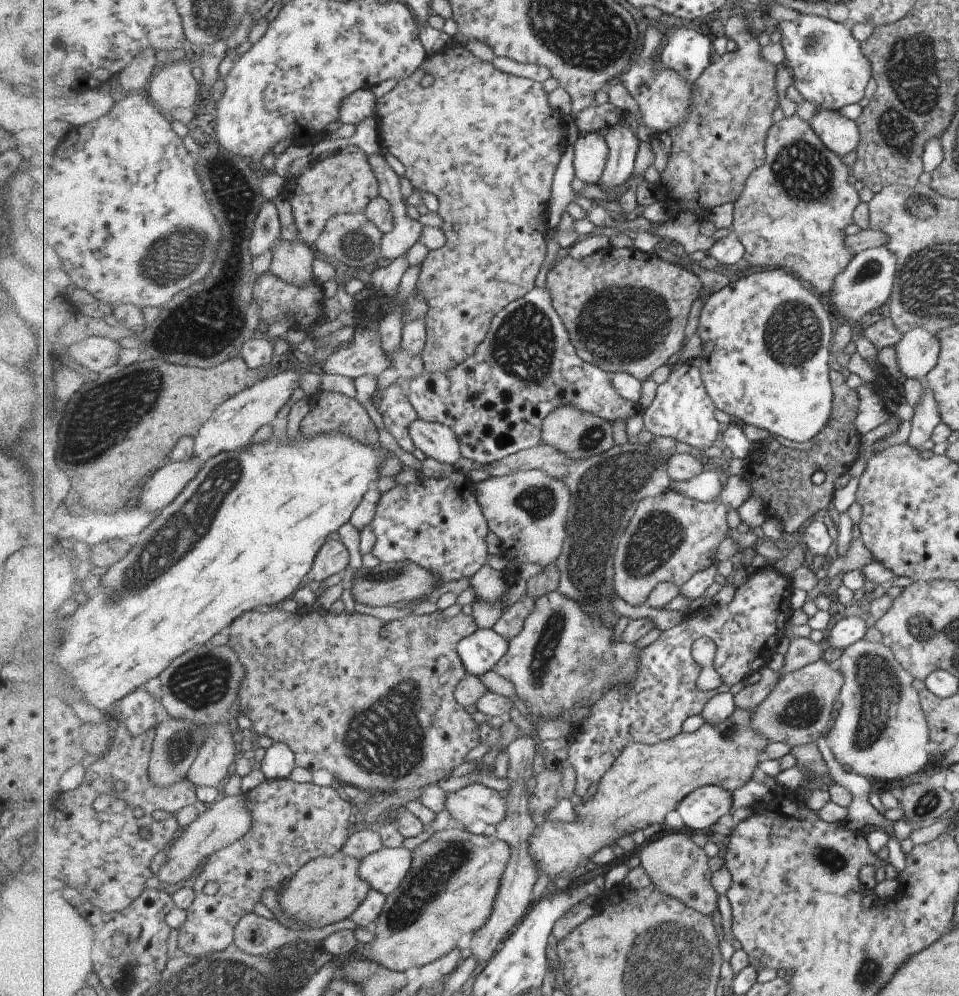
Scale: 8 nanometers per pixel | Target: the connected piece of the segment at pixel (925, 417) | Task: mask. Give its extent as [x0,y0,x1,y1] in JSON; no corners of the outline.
[907,377,940,447]

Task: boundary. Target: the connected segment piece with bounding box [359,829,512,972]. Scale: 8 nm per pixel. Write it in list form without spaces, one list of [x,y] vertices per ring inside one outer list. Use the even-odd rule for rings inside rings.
[[[446,829],[438,832],[414,851],[414,866],[404,884],[388,897],[382,917],[372,927],[376,938],[360,948],[361,956],[380,962],[390,970],[406,972],[410,968],[425,967],[458,948],[466,934],[476,934],[488,924],[500,894],[502,878],[512,860],[512,846],[495,836],[472,834],[470,830]]]

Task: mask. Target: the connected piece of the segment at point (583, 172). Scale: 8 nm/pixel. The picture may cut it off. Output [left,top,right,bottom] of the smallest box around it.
[574,132,611,184]

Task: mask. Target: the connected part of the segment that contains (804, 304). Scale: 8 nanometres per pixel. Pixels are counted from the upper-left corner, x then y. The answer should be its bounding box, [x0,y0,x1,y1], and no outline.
[697,268,832,443]

